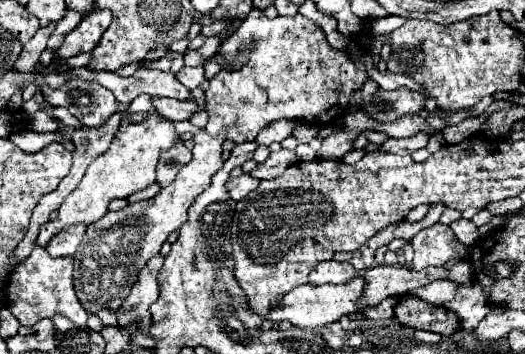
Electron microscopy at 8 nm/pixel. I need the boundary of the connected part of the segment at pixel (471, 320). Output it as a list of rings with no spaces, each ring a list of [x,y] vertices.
[[[471,281],[469,285],[461,285],[457,289],[455,299],[447,301],[445,309],[455,311],[461,317],[461,333],[465,333],[477,327],[477,323],[487,315],[491,305],[489,295],[483,291],[483,287],[477,281]]]

